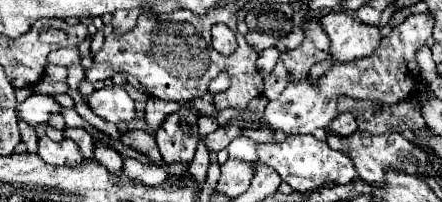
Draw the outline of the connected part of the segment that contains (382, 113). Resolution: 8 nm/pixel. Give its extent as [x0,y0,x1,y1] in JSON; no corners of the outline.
[337,97,425,135]

